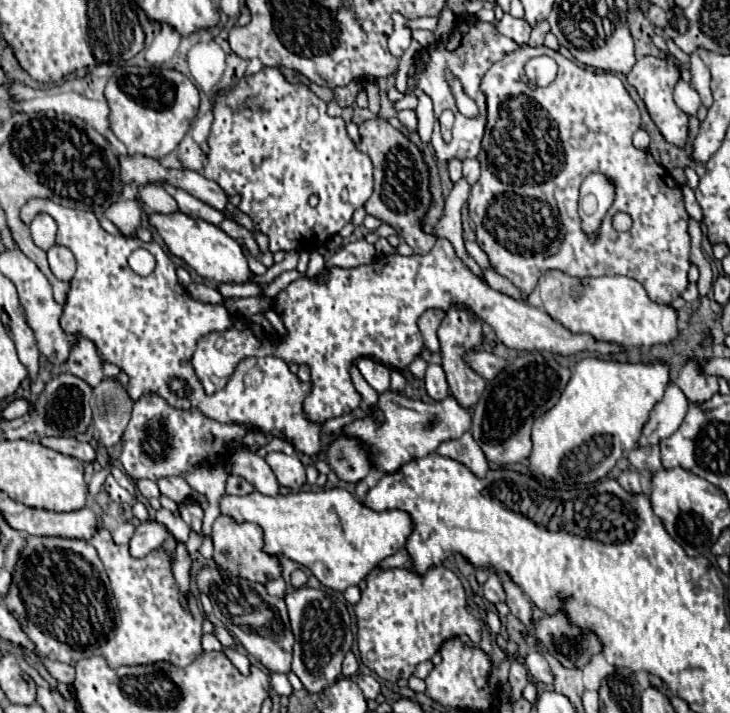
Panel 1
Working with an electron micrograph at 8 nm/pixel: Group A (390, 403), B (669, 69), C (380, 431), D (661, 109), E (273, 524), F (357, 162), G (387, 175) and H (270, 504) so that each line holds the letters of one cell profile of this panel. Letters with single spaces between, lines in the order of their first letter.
A C
B D
E H
F
G

